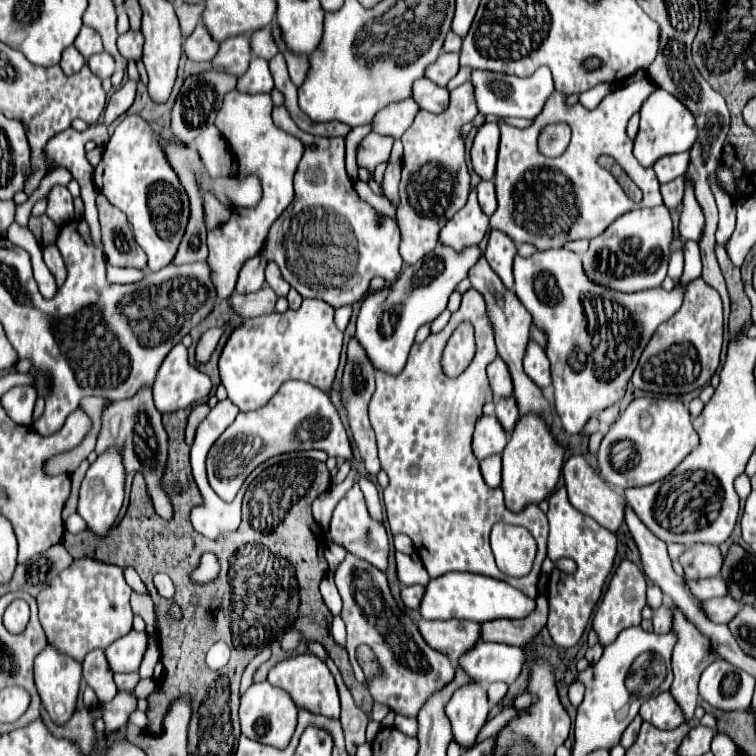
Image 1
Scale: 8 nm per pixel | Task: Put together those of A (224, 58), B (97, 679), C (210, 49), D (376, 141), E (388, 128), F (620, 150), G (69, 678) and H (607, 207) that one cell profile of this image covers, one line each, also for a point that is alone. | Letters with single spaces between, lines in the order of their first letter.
A
B
C
D
E
F H
G

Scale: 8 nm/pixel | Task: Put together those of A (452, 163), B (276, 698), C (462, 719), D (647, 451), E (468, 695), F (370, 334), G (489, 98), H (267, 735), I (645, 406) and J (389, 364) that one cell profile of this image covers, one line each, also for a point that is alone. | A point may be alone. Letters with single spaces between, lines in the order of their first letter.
A
B H
C E
D I
F J
G

